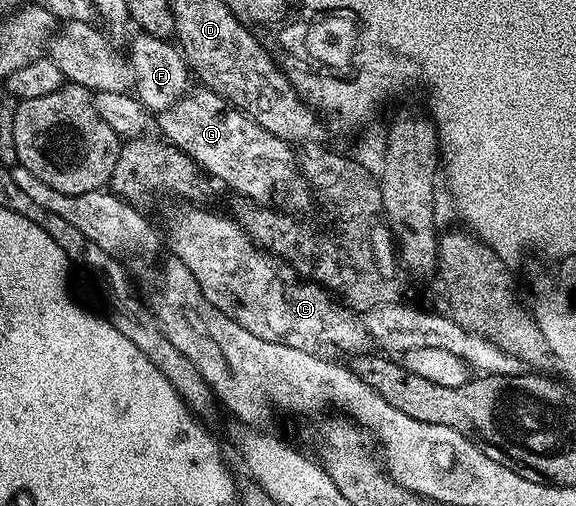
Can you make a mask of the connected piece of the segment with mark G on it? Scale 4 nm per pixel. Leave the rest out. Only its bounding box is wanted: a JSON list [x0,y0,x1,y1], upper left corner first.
[158,87,314,215]

